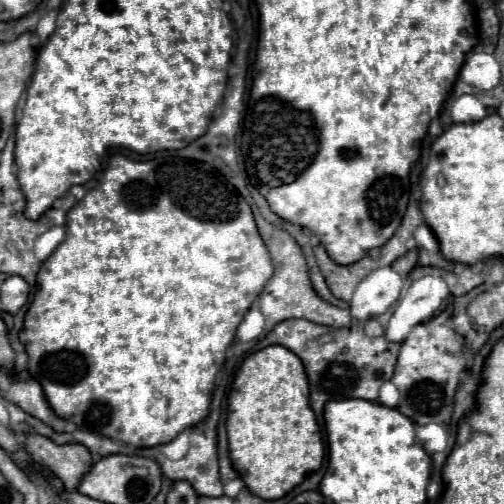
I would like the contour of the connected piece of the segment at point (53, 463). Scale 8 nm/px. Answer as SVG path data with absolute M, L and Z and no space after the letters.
M26 436L26 450L38 466L46 466L66 490L76 490L80 480L92 468L92 456L82 444L56 446L46 436Z

